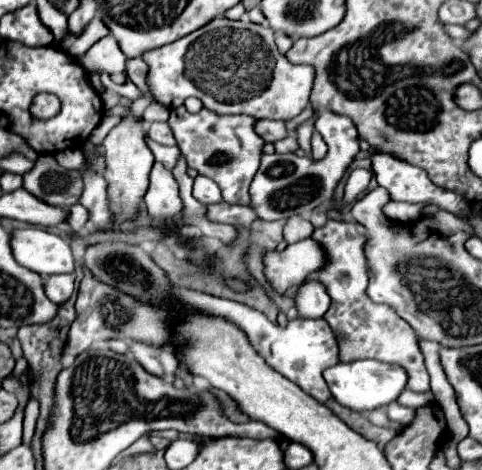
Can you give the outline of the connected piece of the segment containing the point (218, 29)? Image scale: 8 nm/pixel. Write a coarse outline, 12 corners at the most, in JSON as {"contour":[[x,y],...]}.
{"contour":[[214,18],[150,50],[154,100],[288,120],[314,68]]}

